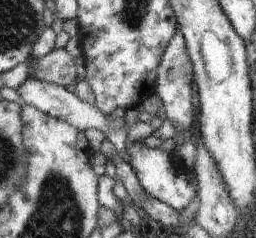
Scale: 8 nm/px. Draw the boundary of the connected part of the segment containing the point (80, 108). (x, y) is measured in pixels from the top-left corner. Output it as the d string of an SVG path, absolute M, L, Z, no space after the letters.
M28 78L24 83L17 87L18 95L20 96L20 105L29 105L54 116L55 118L67 121L74 127L77 127L83 132L87 129L98 129L102 133L111 131L114 127L125 127L125 119L115 116L106 117L96 105L92 105L88 102L83 102L76 97L76 94L72 91L72 87L65 88L44 80L37 80L36 78Z

